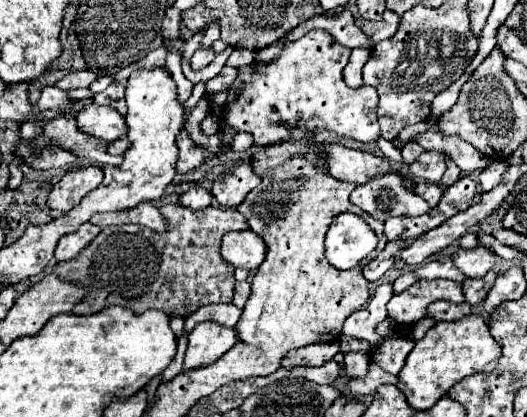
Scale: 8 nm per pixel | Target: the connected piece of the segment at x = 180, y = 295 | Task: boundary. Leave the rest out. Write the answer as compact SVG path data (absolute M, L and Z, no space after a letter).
M174 204L160 208L164 218L168 220L168 234L154 234L150 228L144 226L106 226L92 242L86 246L86 250L74 258L74 262L62 262L62 266L54 266L54 272L60 274L64 280L82 284L88 294L86 298L74 308L76 314L94 314L108 306L126 306L134 312L144 312L148 308L162 310L168 316L180 316L188 318L198 308L214 302L232 302L234 294L234 266L226 264L226 260L220 254L220 242L222 236L230 230L246 230L248 222L246 218L232 208L204 208L192 212L186 206Z

